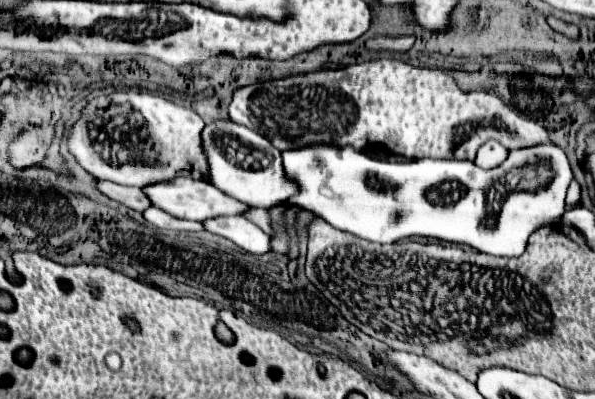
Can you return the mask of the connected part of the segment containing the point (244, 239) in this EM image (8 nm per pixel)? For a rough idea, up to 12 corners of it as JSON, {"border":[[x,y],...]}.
{"border":[[215,217],[207,231],[247,253],[271,251],[271,237],[245,217]]}

